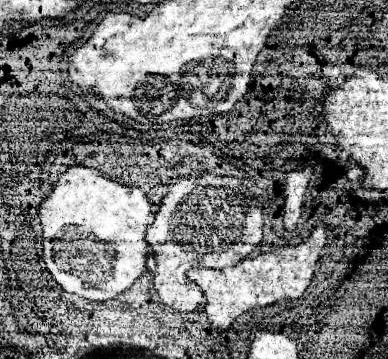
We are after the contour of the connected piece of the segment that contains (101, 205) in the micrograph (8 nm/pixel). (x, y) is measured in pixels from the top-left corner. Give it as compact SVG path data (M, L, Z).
M74 165L68 171L64 171L52 189L50 197L42 201L38 207L38 217L42 223L44 237L48 239L60 239L62 225L72 225L72 231L78 227L78 235L82 239L82 227L86 231L94 231L102 235L106 229L108 233L108 251L112 255L148 255L150 245L146 243L146 227L154 221L156 205L148 199L148 195L136 187L136 185L122 185L98 169Z

